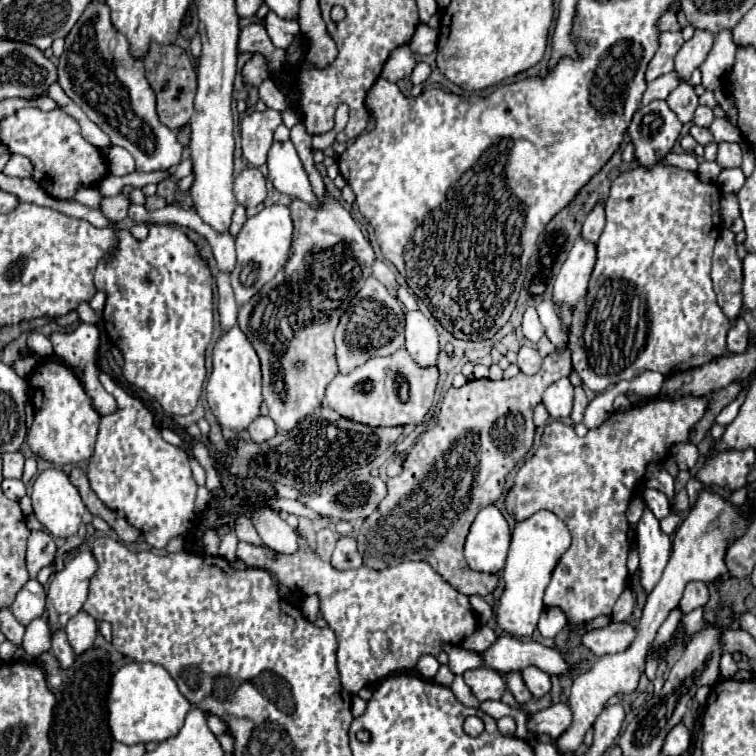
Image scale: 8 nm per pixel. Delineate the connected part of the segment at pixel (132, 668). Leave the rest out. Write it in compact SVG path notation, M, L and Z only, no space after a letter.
M132 662L112 676L108 694L108 722L114 740L122 744L132 746L146 742L162 742L176 736L190 708L192 704L186 700L184 694L180 694L172 676L158 664Z

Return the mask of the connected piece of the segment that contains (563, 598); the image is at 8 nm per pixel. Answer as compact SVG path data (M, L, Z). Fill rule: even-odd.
M686 396L680 400L652 398L640 406L632 406L628 412L614 412L602 426L588 430L584 438L576 436L574 428L562 424L560 420L554 420L544 428L536 454L520 466L514 478L514 492L510 488L504 504L510 516L514 510L516 522L530 518L538 510L550 510L568 526L572 534L572 546L564 552L564 556L560 556L556 568L552 570L552 578L544 594L546 608L554 606L562 608L570 624L590 622L596 616L610 616L614 602L628 586L626 556L630 544L628 544L626 508L632 490L644 478L648 464L664 462L670 446L688 440L688 432L702 418L706 404L708 404L706 398L694 398L694 396Z

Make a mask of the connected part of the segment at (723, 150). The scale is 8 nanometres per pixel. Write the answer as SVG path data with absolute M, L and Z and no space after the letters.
M722 142L718 144L718 158L716 158L720 168L738 168L742 164L742 150L738 144L728 144Z

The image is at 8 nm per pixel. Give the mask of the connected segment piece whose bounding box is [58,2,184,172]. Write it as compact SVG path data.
M106 2L88 4L66 36L66 50L58 62L58 84L112 138L112 144L132 154L136 170L156 172L180 164L184 148L176 134L158 120L156 94L144 76L144 64L132 56L126 36L112 26Z

